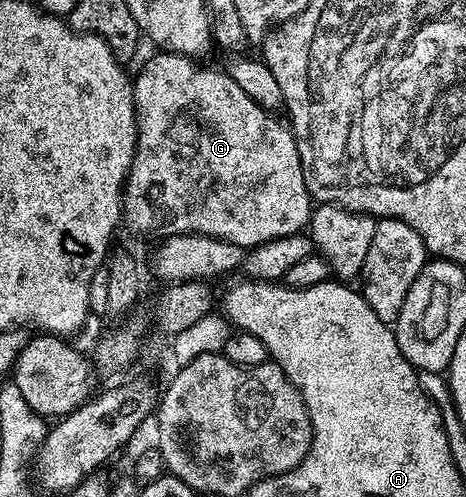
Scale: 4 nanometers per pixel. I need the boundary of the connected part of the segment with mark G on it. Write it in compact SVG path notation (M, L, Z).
M156 52L156 55L145 64L140 70L140 75L135 75L132 83L132 95L134 96L134 108L136 109L136 151L132 156L132 166L128 169L127 177L124 180L122 189L122 226L128 229L132 234L160 234L159 236L171 236L173 234L205 234L211 238L222 238L230 244L238 244L245 248L251 248L262 244L266 240L274 240L278 236L290 236L291 234L301 233L308 225L308 219L312 217L314 209L314 199L306 188L306 180L304 179L304 169L302 168L302 160L298 156L298 148L296 147L296 137L293 136L291 129L283 121L282 123L276 119L275 113L269 112L261 108L258 104L254 104L254 100L250 100L250 96L246 96L246 92L242 92L242 88L234 81L231 73L220 70L203 70L200 66L195 66L191 57L182 54L173 54L171 52Z

